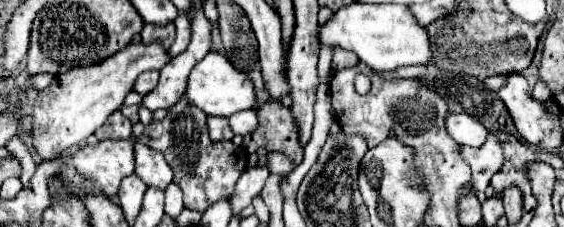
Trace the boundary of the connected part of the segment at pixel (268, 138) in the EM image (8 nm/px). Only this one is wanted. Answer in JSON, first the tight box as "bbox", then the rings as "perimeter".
{"bbox":[242,100,304,164],"perimeter":[[[266,100],[256,108],[258,128],[244,136],[242,146],[248,154],[254,154],[256,148],[264,146],[268,152],[282,152],[294,164],[302,162],[304,150],[298,144],[298,132],[292,120],[292,114],[278,100]]]}

